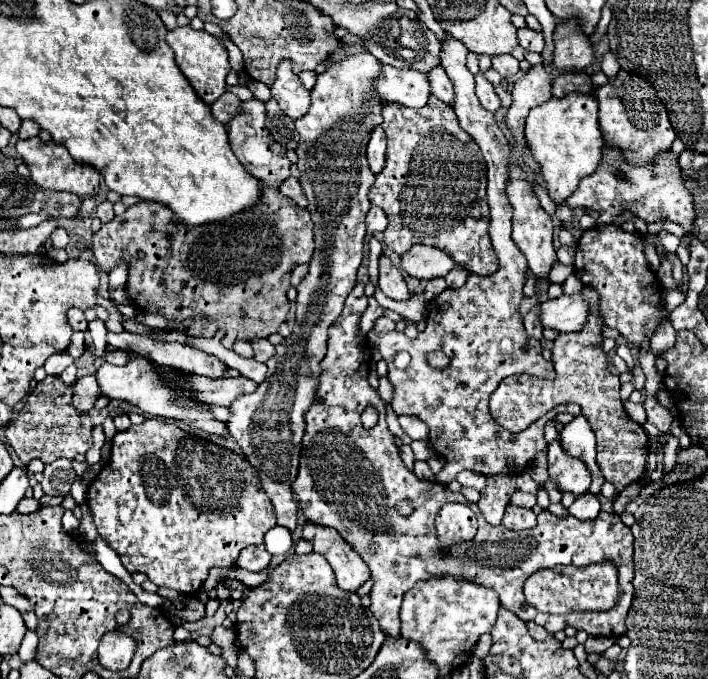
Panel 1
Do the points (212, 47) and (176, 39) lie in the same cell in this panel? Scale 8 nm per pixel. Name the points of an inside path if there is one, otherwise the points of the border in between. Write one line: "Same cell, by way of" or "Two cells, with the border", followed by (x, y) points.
Same cell, by way of (194, 41)

